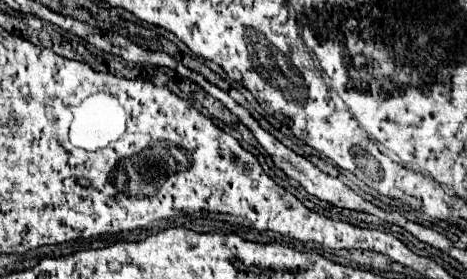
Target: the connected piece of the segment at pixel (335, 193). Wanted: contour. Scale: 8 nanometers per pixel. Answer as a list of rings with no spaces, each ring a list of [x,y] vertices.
[[[219,88],[217,92],[215,92],[215,96],[219,94],[219,98],[217,100],[221,101],[223,105],[234,114],[237,119],[243,123],[251,132],[253,132],[253,136],[259,140],[259,144],[267,150],[267,154],[271,154],[271,158],[273,158],[273,162],[275,162],[275,166],[277,168],[281,168],[287,176],[291,176],[291,178],[295,178],[309,194],[313,194],[313,196],[317,196],[319,200],[325,200],[325,202],[329,202],[329,204],[333,204],[333,206],[339,206],[339,208],[351,208],[351,210],[361,210],[361,212],[373,212],[373,206],[369,204],[369,202],[365,202],[361,196],[357,196],[351,188],[347,188],[341,180],[337,180],[337,178],[333,178],[333,176],[327,176],[327,174],[323,174],[319,168],[315,168],[307,158],[303,158],[303,156],[299,156],[299,154],[295,154],[293,150],[289,150],[287,146],[283,146],[275,136],[269,134],[267,130],[264,130],[257,124],[257,120],[243,108],[243,106],[239,106],[235,100],[233,100],[228,93],[224,92]]]

